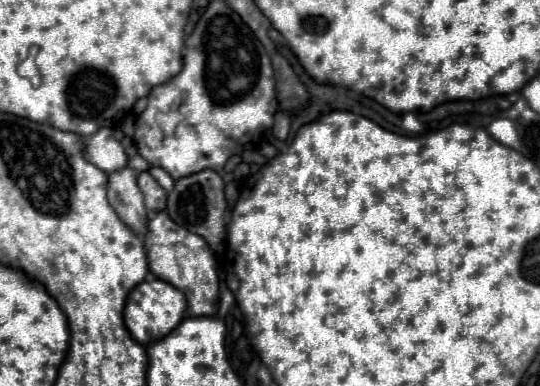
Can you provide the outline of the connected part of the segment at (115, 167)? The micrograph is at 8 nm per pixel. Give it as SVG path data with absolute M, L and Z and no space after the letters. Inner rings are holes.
M103 127L85 141L85 159L107 173L113 173L127 167L129 157L123 145L113 137L113 131Z

